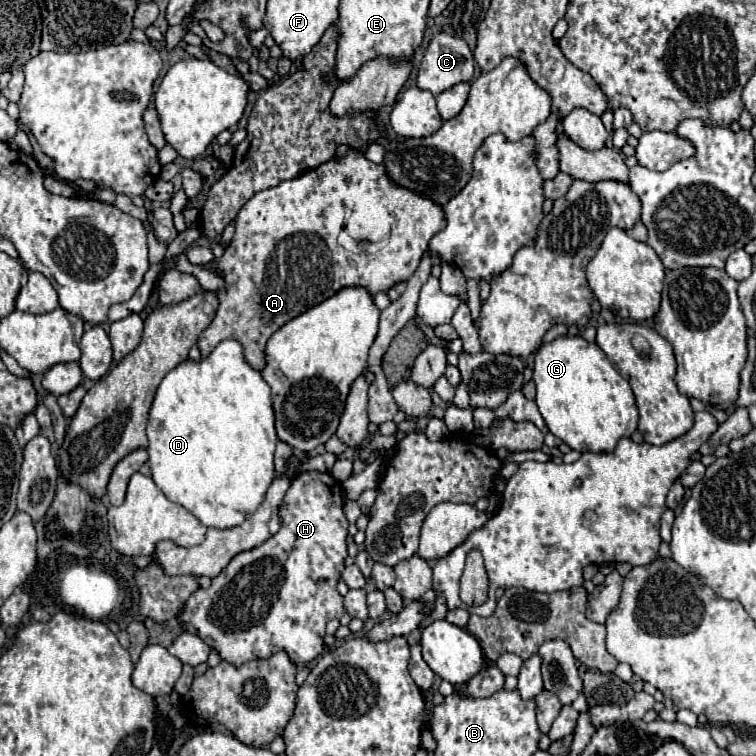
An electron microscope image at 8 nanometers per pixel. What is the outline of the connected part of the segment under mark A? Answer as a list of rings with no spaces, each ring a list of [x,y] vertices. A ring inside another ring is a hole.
[[[349,152],[341,162],[329,160],[319,168],[255,194],[237,214],[235,236],[229,244],[231,248],[225,248],[221,258],[205,264],[207,270],[221,272],[225,288],[215,292],[219,300],[217,314],[197,342],[201,356],[209,356],[215,344],[223,340],[237,340],[243,346],[245,362],[253,370],[261,370],[265,364],[265,344],[283,324],[335,296],[343,288],[359,286],[375,296],[377,292],[387,292],[397,282],[407,282],[417,270],[421,256],[427,252],[431,236],[439,230],[443,230],[443,208],[431,204],[431,200],[423,196],[405,192],[405,188],[395,188],[395,184],[387,180],[383,166],[369,162],[359,152]],[[343,206],[351,210],[349,220],[345,220]],[[345,228],[355,242],[365,246],[363,250],[349,252],[339,244],[339,232]],[[325,246],[331,250],[331,260],[325,260]]]

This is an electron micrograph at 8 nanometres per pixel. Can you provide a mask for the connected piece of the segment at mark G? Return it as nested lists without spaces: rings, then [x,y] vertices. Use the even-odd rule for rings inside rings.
[[[563,336],[549,344],[543,344],[535,352],[535,366],[533,366],[533,380],[537,384],[537,406],[545,418],[549,432],[561,438],[571,450],[577,452],[593,452],[593,454],[607,454],[613,452],[621,438],[629,438],[637,430],[637,404],[629,382],[613,368],[607,360],[605,352],[595,344],[587,342],[581,336]]]

